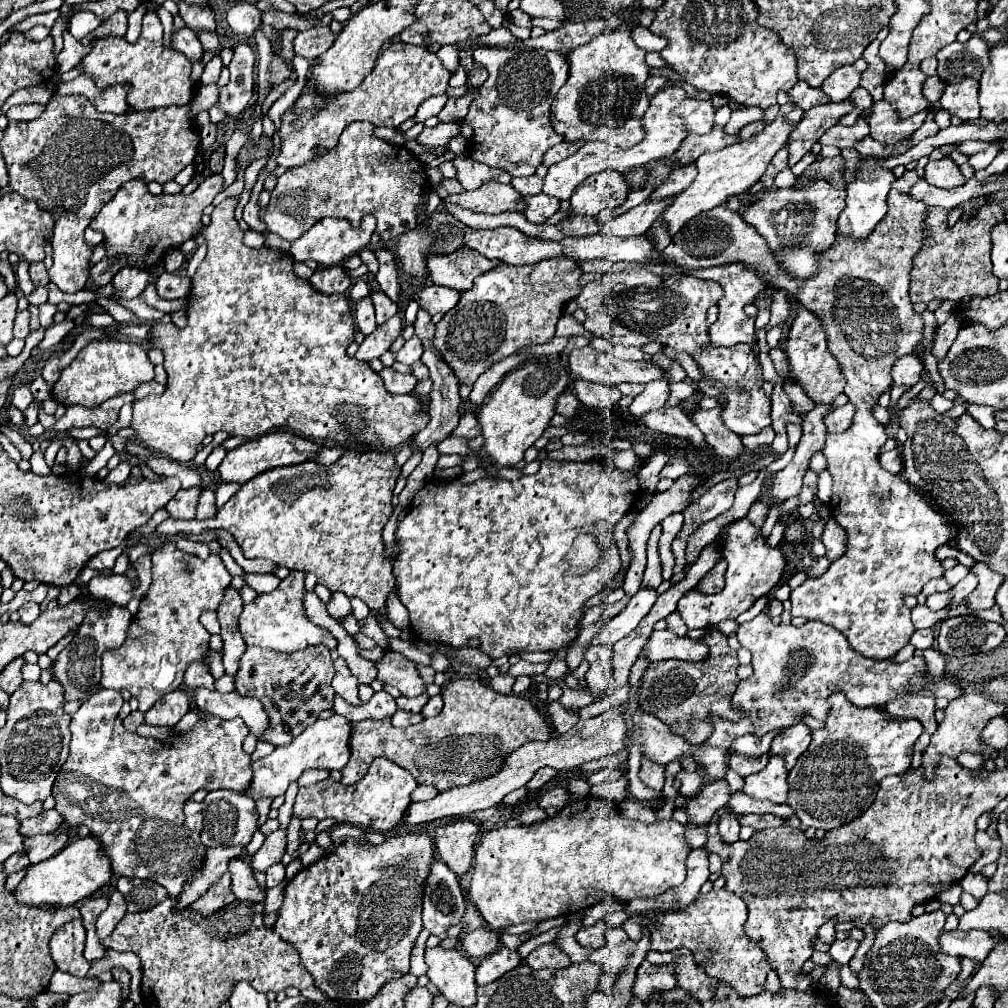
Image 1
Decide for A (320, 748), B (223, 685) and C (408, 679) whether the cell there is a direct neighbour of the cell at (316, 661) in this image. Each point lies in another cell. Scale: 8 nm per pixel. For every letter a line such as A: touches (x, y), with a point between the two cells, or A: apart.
A: touches (298, 734)
B: touches (234, 683)
C: apart

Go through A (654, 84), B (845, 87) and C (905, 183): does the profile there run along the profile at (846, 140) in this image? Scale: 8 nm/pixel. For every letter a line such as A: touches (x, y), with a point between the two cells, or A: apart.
A: apart
B: apart
C: apart

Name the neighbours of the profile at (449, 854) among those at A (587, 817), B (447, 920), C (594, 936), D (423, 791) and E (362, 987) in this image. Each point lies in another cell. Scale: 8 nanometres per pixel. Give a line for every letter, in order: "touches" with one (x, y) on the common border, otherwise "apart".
A: touches (473, 850)
B: touches (448, 866)
C: apart
D: apart
E: touches (434, 849)

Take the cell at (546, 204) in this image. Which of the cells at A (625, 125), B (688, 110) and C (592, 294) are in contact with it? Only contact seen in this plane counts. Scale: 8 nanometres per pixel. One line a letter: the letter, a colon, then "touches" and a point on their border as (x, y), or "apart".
A: apart
B: touches (551, 196)
C: apart

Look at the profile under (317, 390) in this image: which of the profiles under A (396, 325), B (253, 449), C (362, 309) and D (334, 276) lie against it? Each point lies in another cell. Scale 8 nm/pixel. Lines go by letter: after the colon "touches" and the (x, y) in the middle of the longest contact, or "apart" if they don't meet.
A: touches (360, 359)
B: touches (300, 436)
C: touches (353, 316)
D: touches (323, 292)

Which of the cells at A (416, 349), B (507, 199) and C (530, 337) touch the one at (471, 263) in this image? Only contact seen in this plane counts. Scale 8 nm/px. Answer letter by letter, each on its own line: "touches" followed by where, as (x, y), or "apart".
A: apart
B: apart
C: touches (478, 275)

